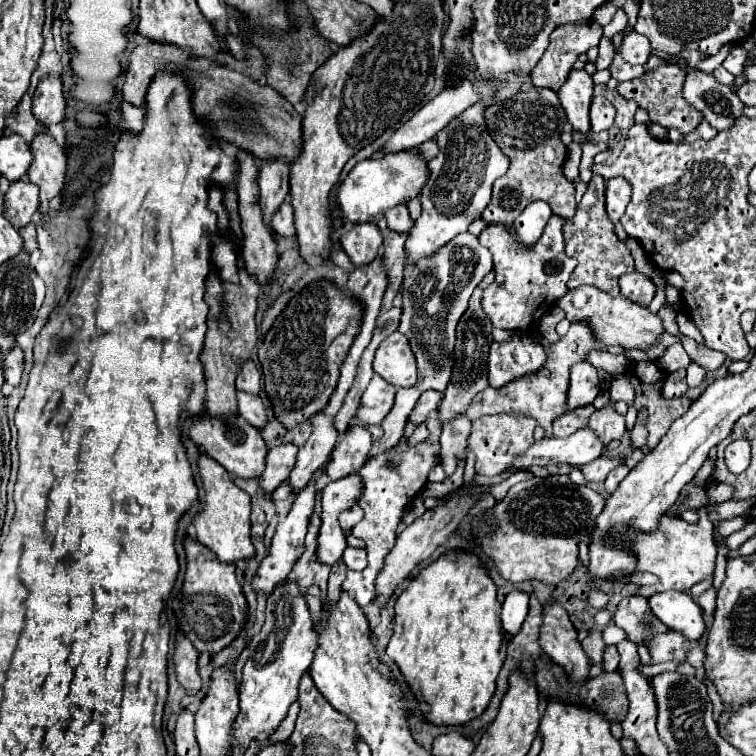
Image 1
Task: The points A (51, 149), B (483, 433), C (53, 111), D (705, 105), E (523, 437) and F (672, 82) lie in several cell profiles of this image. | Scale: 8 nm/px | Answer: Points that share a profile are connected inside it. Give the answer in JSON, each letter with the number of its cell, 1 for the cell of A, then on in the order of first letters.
{"A":1,"B":2,"C":3,"D":4,"E":2,"F":5}

